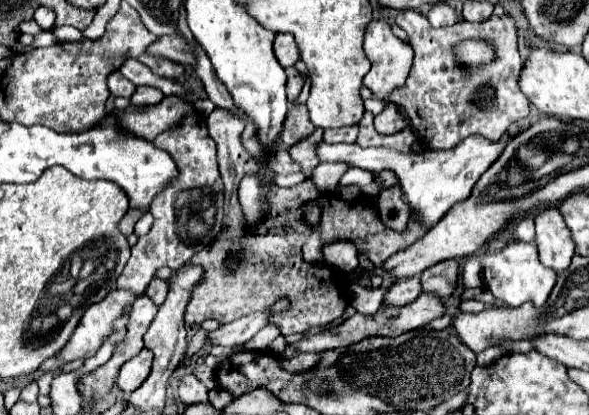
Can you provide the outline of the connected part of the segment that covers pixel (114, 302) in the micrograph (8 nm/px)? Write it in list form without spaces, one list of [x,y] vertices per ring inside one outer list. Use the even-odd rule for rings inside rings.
[[[112,291],[100,303],[92,305],[80,319],[76,331],[72,333],[66,347],[60,351],[62,361],[86,359],[96,353],[102,339],[110,335],[112,321],[122,315],[126,303],[132,303],[138,295],[130,291]]]

